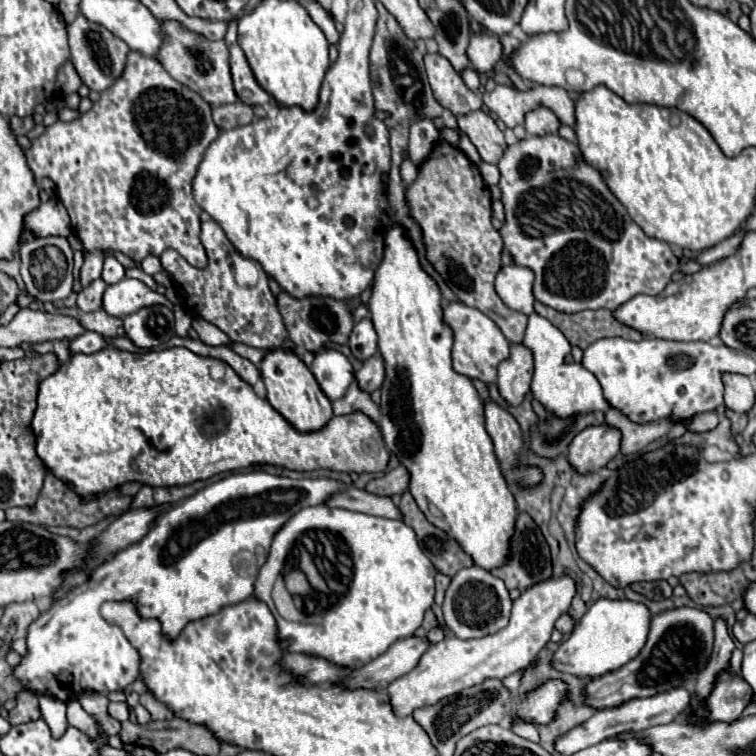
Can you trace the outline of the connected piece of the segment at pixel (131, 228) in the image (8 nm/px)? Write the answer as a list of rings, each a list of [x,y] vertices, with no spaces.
[[[130,52],[128,62],[126,62],[126,72],[122,74],[122,80],[116,80],[114,86],[110,86],[106,92],[100,94],[100,100],[92,104],[92,108],[88,112],[84,112],[80,118],[72,120],[72,122],[56,122],[52,126],[48,126],[44,130],[44,134],[40,134],[38,138],[32,140],[32,146],[28,150],[24,150],[26,154],[26,162],[30,166],[30,170],[34,172],[36,180],[42,178],[50,178],[56,184],[56,194],[62,200],[62,204],[66,206],[70,220],[72,220],[72,228],[76,232],[76,236],[82,240],[84,250],[118,250],[122,254],[126,254],[128,258],[132,258],[134,262],[140,262],[142,258],[146,258],[146,254],[156,254],[160,256],[166,248],[174,248],[176,252],[180,252],[192,266],[196,268],[204,268],[208,264],[204,246],[200,242],[200,216],[202,216],[202,208],[196,204],[194,196],[192,196],[192,178],[194,172],[202,160],[202,152],[206,150],[206,144],[210,144],[210,140],[214,140],[214,136],[218,136],[218,128],[212,122],[212,114],[210,114],[210,104],[202,100],[202,96],[198,96],[196,92],[188,90],[184,84],[176,82],[158,60],[150,60],[146,56],[142,56],[140,52]]]

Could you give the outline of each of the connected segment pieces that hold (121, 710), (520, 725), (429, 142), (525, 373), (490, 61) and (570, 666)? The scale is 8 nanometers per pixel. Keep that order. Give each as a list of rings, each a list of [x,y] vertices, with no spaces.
[[[110,702],[108,712],[110,712],[110,716],[114,716],[116,720],[124,722],[124,720],[128,718],[128,704],[126,704],[126,702]]]
[[[514,718],[514,722],[510,724],[510,728],[512,728],[514,734],[518,734],[518,736],[522,736],[522,738],[526,738],[526,740],[540,742],[538,730],[536,730],[536,726],[534,726],[532,722],[526,722],[526,720],[522,720],[522,718]]]
[[[428,118],[412,120],[410,126],[410,144],[408,144],[408,156],[418,166],[428,154],[434,142],[438,140],[438,130]]]
[[[510,342],[510,356],[498,364],[498,388],[510,404],[520,404],[530,390],[534,360],[522,342]]]
[[[488,30],[474,32],[470,38],[468,56],[478,72],[492,72],[494,64],[502,58],[500,38],[494,34],[488,34]]]
[[[598,598],[580,618],[572,634],[562,642],[554,654],[554,668],[574,674],[578,678],[598,678],[622,668],[644,648],[650,632],[652,614],[648,606],[632,600]]]

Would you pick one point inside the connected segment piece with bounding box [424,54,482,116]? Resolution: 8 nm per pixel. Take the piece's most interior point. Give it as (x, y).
(449, 89)

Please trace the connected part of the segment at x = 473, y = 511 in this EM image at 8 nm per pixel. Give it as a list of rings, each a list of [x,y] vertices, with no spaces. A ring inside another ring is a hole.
[[[392,226],[388,228],[386,232],[386,248],[384,248],[384,260],[382,264],[378,266],[378,272],[374,276],[374,290],[372,290],[372,298],[368,302],[368,308],[370,308],[370,318],[374,322],[374,328],[376,328],[376,334],[378,334],[378,350],[386,362],[386,378],[384,378],[384,384],[382,384],[382,402],[380,402],[380,418],[378,418],[378,424],[380,424],[380,430],[382,430],[382,436],[384,440],[388,442],[388,450],[408,468],[410,472],[410,494],[414,496],[418,508],[426,514],[428,522],[434,524],[436,528],[444,530],[448,536],[452,536],[460,548],[474,560],[476,566],[484,568],[484,570],[494,570],[494,568],[502,568],[504,564],[508,564],[510,560],[510,540],[512,540],[512,534],[514,534],[514,524],[516,524],[516,516],[518,516],[518,510],[516,510],[516,500],[512,496],[512,492],[508,490],[506,486],[506,480],[502,476],[502,470],[500,470],[500,464],[494,456],[494,448],[492,448],[492,440],[484,428],[484,404],[482,404],[482,398],[478,396],[472,380],[464,374],[458,374],[454,372],[452,368],[452,358],[450,358],[450,350],[452,350],[452,332],[450,328],[446,328],[446,324],[442,322],[442,296],[440,296],[440,290],[436,286],[436,282],[422,270],[420,262],[418,262],[418,256],[416,256],[416,250],[414,246],[410,244],[410,240],[404,236],[404,230],[400,226]]]

